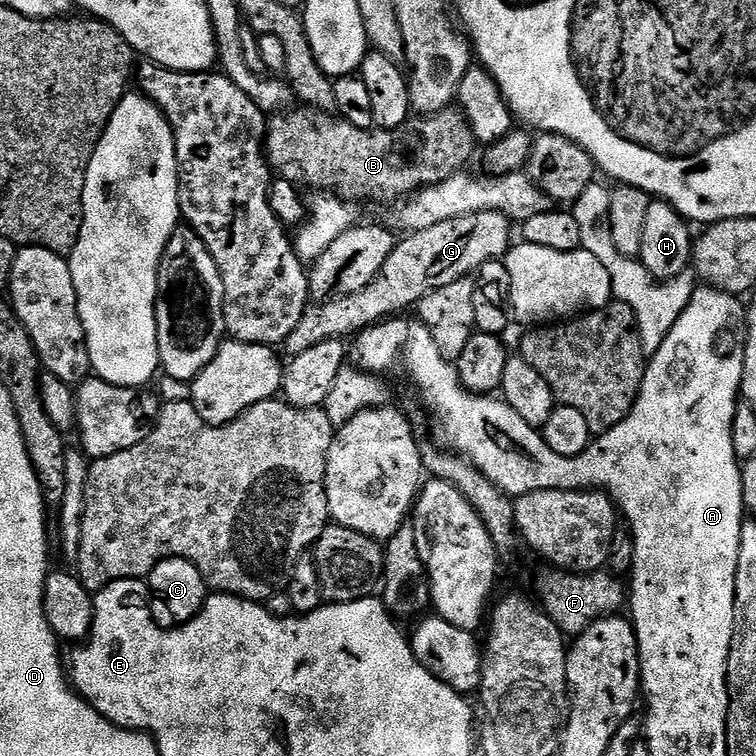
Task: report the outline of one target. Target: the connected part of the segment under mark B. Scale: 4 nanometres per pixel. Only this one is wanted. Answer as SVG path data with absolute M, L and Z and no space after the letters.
M296 106L281 111L268 120L264 150L269 168L279 179L288 180L297 186L308 183L310 187L316 188L312 190L331 190L349 201L361 202L360 200L372 199L399 201L421 188L440 184L455 172L465 171L469 167L468 159L478 151L478 145L468 119L463 112L452 106L443 108L432 116L410 118L397 128L359 128L337 118L331 112Z

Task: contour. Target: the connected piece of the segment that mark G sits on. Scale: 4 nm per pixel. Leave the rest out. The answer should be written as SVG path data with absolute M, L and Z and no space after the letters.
M475 212L462 218L438 222L438 226L430 226L430 230L405 235L403 237L405 240L401 244L399 241L386 258L386 262L382 262L382 270L378 270L376 277L366 286L362 286L362 290L354 290L354 294L336 296L332 300L309 303L298 326L294 326L294 330L290 330L290 334L285 338L283 351L288 351L287 355L294 357L302 354L302 350L310 350L310 346L318 346L318 342L352 338L363 332L365 328L381 323L385 318L396 318L407 313L404 311L411 304L412 307L419 305L420 299L432 289L450 286L450 282L471 277L479 272L486 261L501 259L513 243L512 228L514 228L513 221L502 212Z

